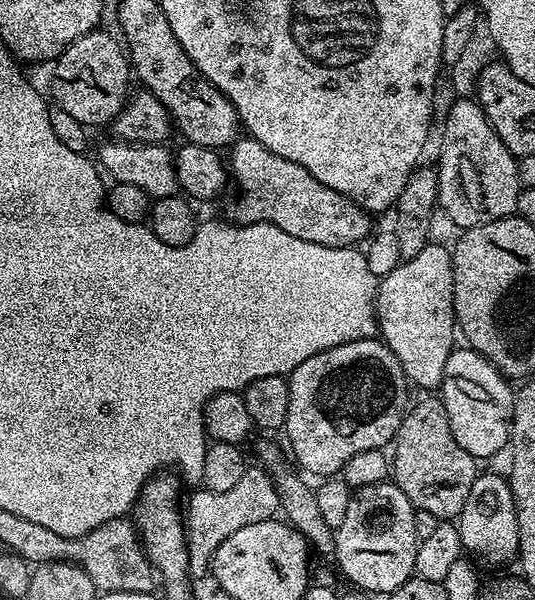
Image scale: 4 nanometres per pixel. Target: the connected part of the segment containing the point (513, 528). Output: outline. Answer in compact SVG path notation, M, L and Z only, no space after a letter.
M482 472L472 483L467 502L457 518L462 550L485 565L505 563L518 554L518 521L508 480L501 474Z

